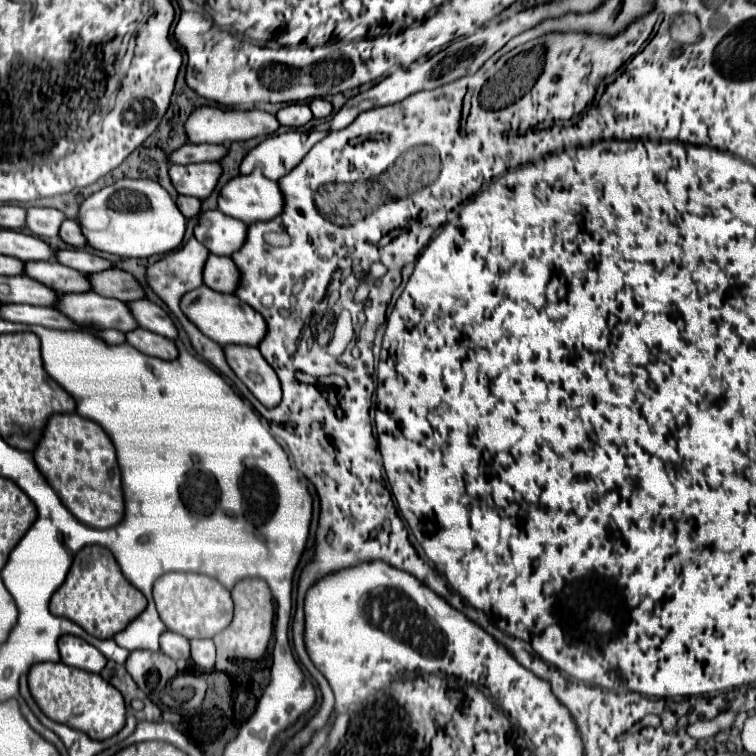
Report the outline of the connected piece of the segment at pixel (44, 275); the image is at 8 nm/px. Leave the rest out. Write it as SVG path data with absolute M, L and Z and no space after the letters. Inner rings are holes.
M54 260L26 262L26 264L28 268L24 268L24 276L40 280L42 284L48 284L48 288L56 288L56 292L88 292L90 290L90 284L82 272L66 268Z

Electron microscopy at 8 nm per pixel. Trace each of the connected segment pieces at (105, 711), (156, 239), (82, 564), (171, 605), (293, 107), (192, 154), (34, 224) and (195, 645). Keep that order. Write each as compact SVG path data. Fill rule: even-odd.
M62 662L34 664L28 672L28 688L40 710L54 722L86 732L92 740L106 740L122 730L126 722L124 698L100 674L66 666Z
M132 178L118 180L94 192L80 204L76 220L80 220L88 246L120 258L148 258L172 252L180 246L186 230L186 218L160 184Z
M84 546L76 554L64 584L54 592L50 600L50 612L54 616L76 622L96 638L112 638L116 632L124 630L126 624L144 608L144 594L122 576L114 556L102 546Z
M170 572L154 582L154 602L168 630L190 638L212 638L232 622L232 598L214 578L200 572Z
M290 104L290 106L280 108L276 118L282 126L298 128L298 126L304 126L312 118L312 112L310 112L308 104Z
M184 144L168 154L168 164L194 164L194 162L216 162L226 154L224 146L212 144Z
M26 208L26 230L38 238L52 238L58 234L58 228L64 220L64 214L54 208Z
M190 640L190 652L192 662L202 670L214 670L216 662L216 650L212 640Z

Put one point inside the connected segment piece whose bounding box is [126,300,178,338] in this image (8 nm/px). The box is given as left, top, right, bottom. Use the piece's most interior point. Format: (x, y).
(148, 315)

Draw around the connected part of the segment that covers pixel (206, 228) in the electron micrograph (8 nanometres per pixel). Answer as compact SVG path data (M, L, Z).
M220 210L202 212L194 226L194 238L200 240L210 254L230 256L246 240L246 224L222 214Z

